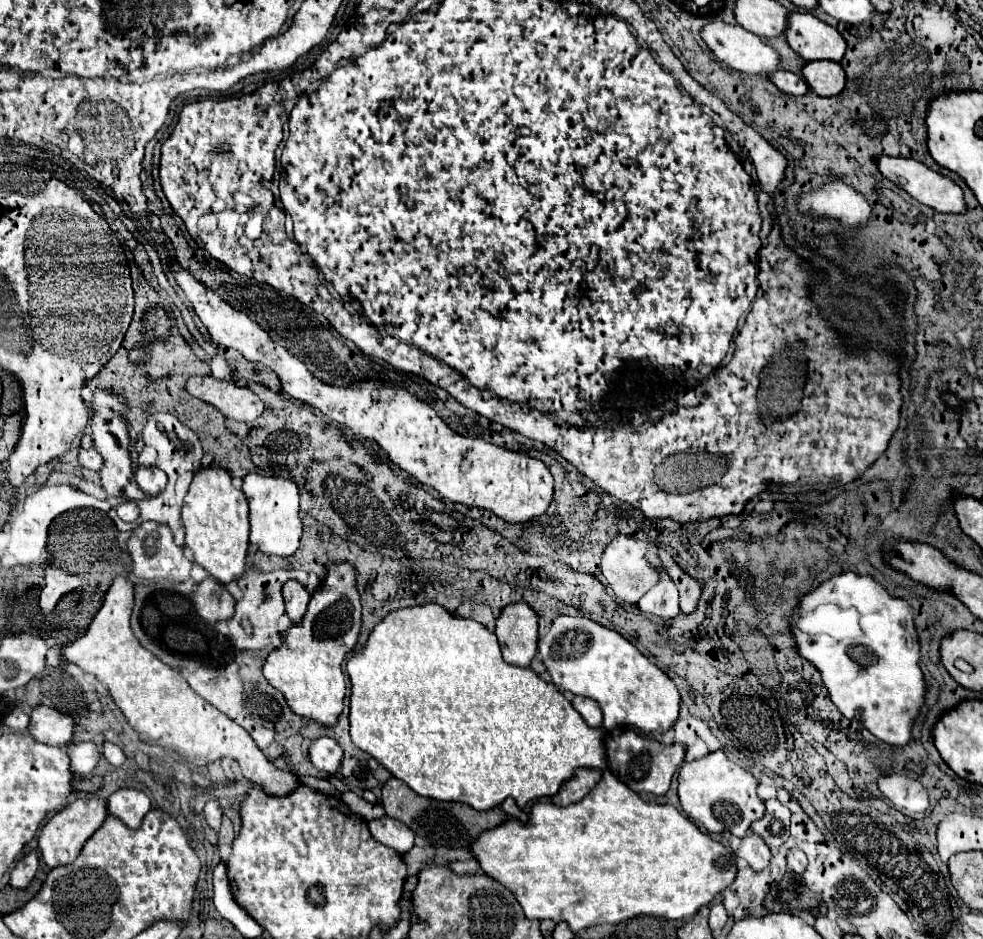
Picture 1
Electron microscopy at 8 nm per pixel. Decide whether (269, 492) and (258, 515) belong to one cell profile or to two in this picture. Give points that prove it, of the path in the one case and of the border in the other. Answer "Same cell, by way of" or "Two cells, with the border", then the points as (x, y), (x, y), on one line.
Same cell, by way of (269, 503)

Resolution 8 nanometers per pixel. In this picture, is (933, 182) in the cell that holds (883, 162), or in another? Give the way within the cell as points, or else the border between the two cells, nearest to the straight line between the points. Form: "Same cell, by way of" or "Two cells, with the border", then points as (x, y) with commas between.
Same cell, by way of (908, 173)

